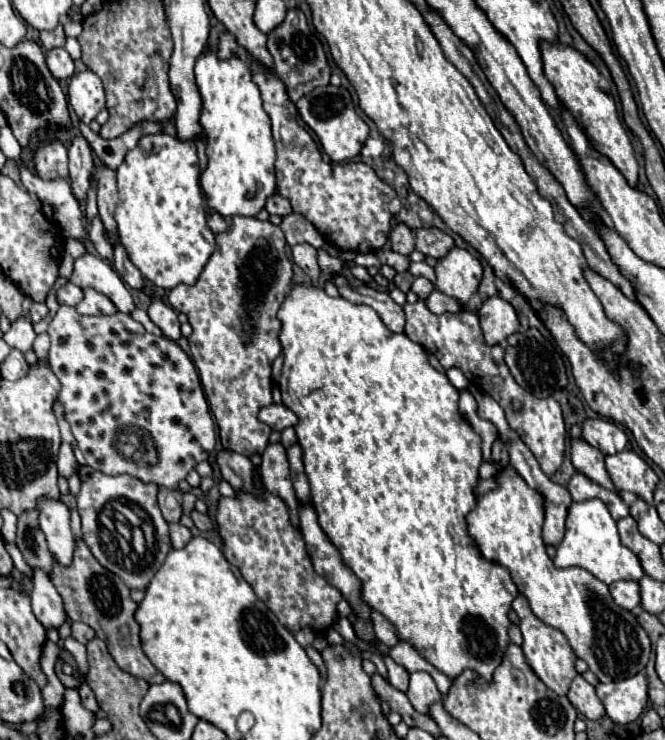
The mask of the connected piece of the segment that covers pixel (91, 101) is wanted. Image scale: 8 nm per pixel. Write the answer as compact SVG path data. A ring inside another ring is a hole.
M91 70L75 74L69 82L69 104L81 122L89 124L105 108L105 92L101 78Z

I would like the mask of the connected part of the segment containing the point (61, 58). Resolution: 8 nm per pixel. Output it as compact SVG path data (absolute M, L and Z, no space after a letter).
M53 48L47 52L47 66L57 80L67 80L73 76L73 60L63 48Z

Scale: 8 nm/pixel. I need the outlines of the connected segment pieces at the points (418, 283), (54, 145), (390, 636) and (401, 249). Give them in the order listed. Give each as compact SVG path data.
M415 278L411 290L413 290L421 300L425 300L425 298L429 298L429 294L435 290L435 286L433 286L427 278Z
M47 142L35 154L37 174L43 180L67 178L67 150L59 142Z
M371 610L371 618L375 636L385 645L391 647L398 643L398 638L394 631L394 626L379 612Z
M397 224L391 234L389 234L389 242L391 242L391 248L399 254L405 254L409 256L413 250L415 250L415 236L413 236L413 230L407 228L405 224Z

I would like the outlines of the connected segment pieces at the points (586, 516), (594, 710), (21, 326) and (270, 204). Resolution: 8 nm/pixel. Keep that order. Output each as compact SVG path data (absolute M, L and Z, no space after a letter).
M599 498L585 500L585 502L573 502L565 524L567 524L567 532L565 532L565 538L561 540L561 544L557 546L557 556L553 560L557 568L581 566L605 584L613 584L617 580L635 580L637 582L645 576L639 558L619 542L617 522L611 518L607 506Z
M577 674L575 680L571 682L571 690L569 690L569 702L579 710L581 716L585 716L587 720L599 720L601 716L605 716L603 704L595 694L595 688L581 676Z
M19 318L15 324L11 324L9 332L3 336L3 340L11 346L11 348L17 348L21 352L27 352L31 350L33 346L33 340L35 340L35 332L33 332L33 326L25 320L25 318Z
M273 194L267 198L267 204L265 204L265 210L269 214L279 214L279 216L287 216L291 214L291 204L287 198L279 196L279 194Z

